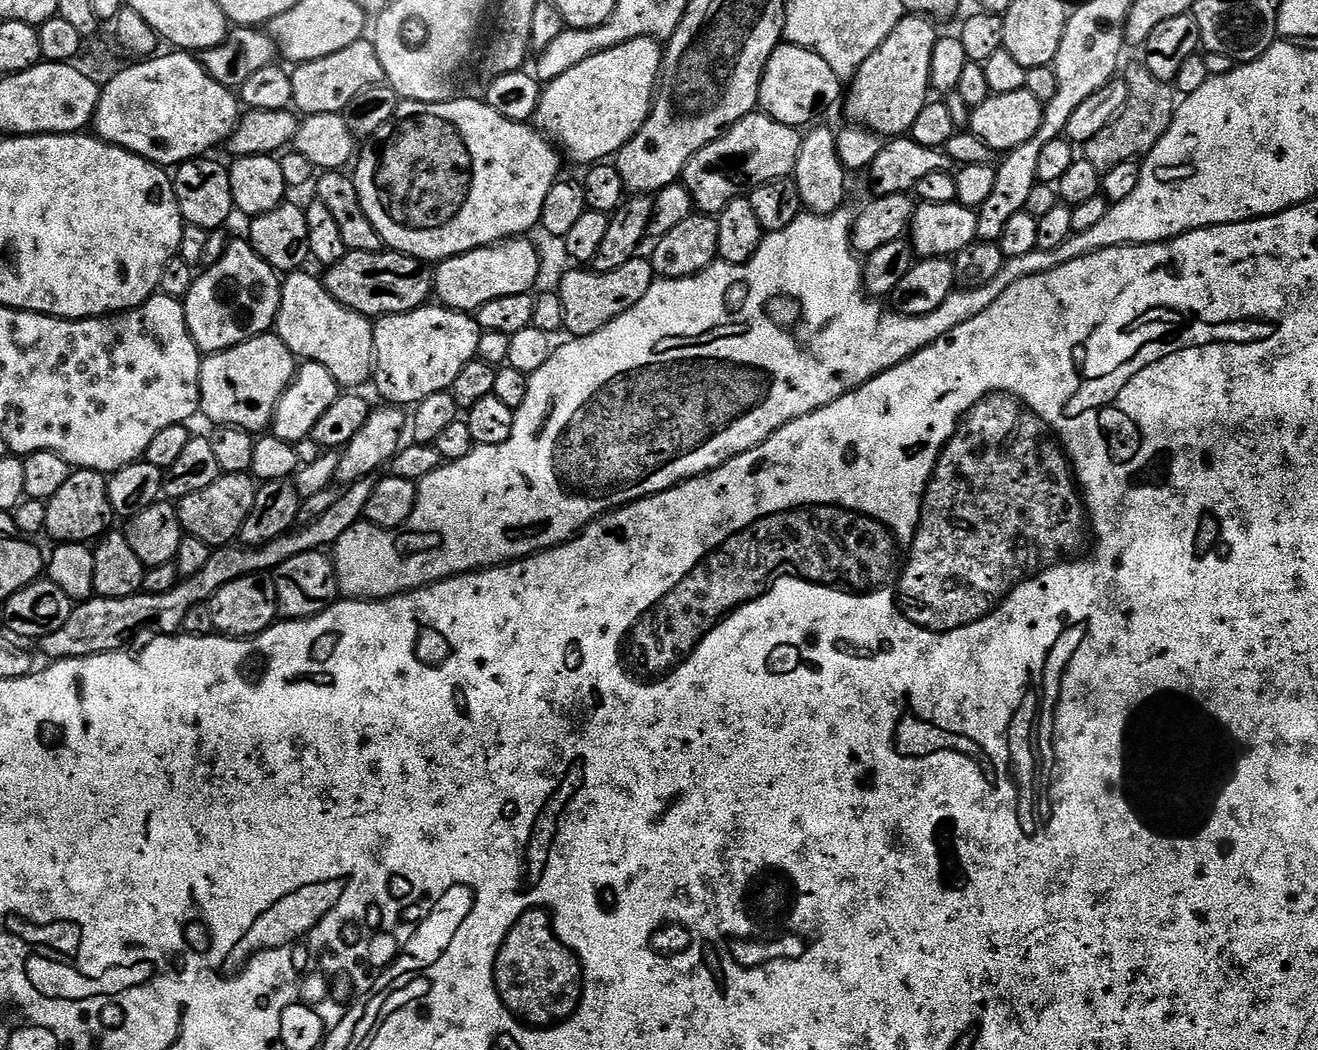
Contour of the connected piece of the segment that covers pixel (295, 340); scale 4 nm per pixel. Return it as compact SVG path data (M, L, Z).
M306 270L291 272L283 277L280 286L280 305L274 325L275 335L279 336L282 342L286 342L288 349L301 361L318 362L322 366L326 366L326 370L330 370L330 374L334 374L334 378L345 389L359 389L356 388L359 384L364 384L367 380L369 383L374 376L373 321L369 317L342 306L326 291L323 279L319 275L312 276L307 272Z

